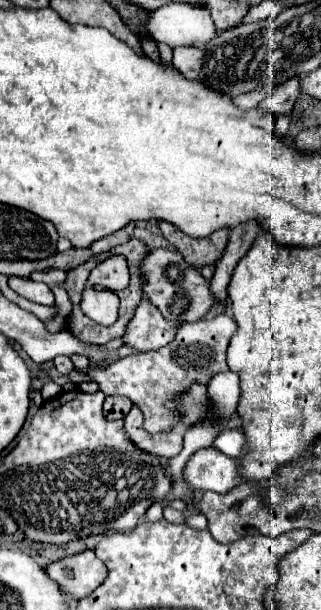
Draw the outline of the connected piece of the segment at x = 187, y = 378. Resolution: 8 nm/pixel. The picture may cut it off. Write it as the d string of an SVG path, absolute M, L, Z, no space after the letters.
M220 314L212 320L198 322L180 322L176 338L154 352L130 354L122 360L116 360L108 366L92 366L86 374L90 380L96 380L100 390L106 396L126 396L136 404L144 414L144 428L150 434L170 432L182 418L176 408L176 396L186 392L192 384L208 384L212 376L228 370L226 366L226 348L236 330L236 324L230 316Z

